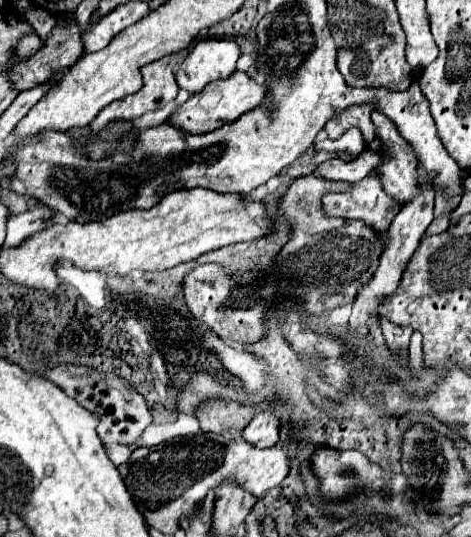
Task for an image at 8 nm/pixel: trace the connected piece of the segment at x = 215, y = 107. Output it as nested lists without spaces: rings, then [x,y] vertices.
[[[234,72],[230,78],[210,82],[202,92],[192,94],[182,106],[174,110],[174,114],[168,118],[168,124],[188,134],[206,134],[226,122],[234,122],[238,116],[242,116],[242,112],[248,112],[250,108],[256,108],[260,102],[264,102],[264,98],[266,98],[264,86],[250,80],[244,72]]]

